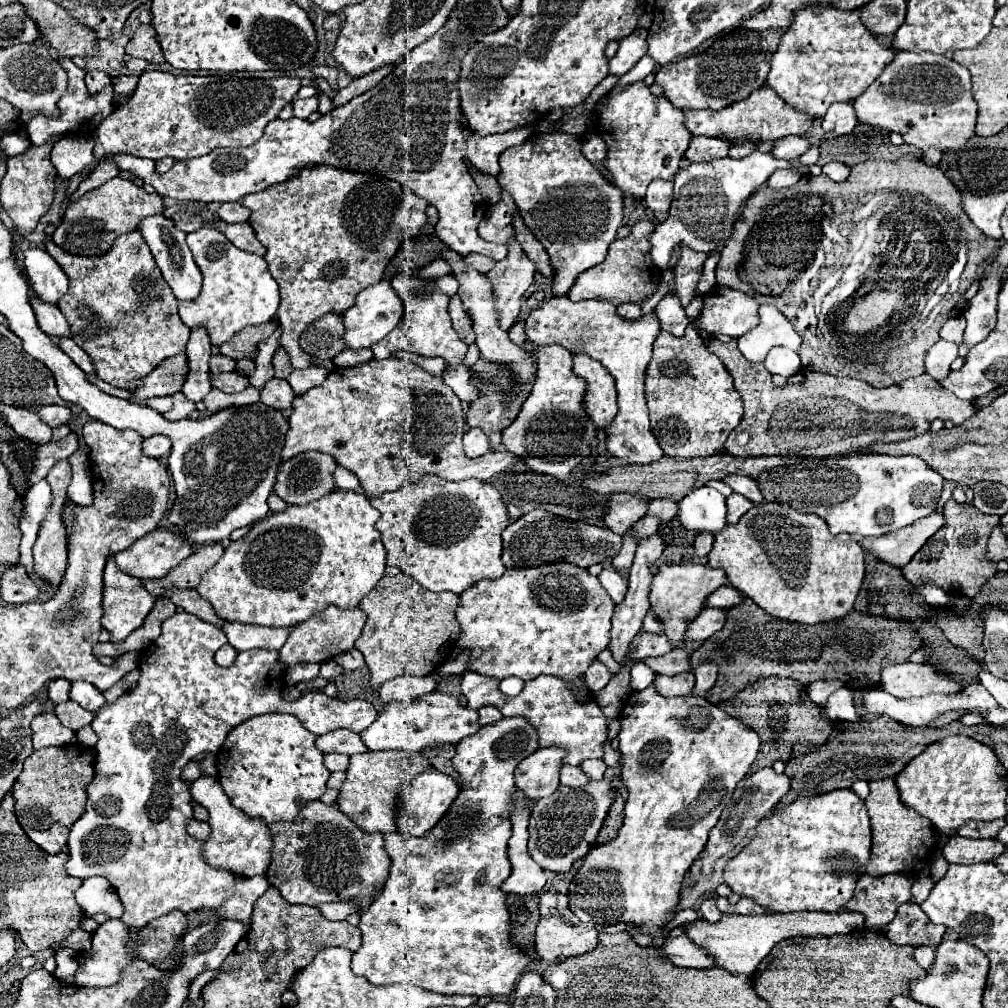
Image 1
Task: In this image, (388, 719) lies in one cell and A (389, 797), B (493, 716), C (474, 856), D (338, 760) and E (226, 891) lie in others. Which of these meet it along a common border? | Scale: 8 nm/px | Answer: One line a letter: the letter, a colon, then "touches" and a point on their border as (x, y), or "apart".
A: touches (395, 749)
B: touches (478, 719)
C: touches (468, 735)
D: apart
E: touches (369, 724)

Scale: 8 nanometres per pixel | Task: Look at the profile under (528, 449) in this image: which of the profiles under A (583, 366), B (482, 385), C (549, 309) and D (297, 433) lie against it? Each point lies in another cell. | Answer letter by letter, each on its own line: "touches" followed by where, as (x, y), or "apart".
A: touches (585, 394)
B: touches (518, 413)
C: touches (556, 344)
D: touches (513, 453)

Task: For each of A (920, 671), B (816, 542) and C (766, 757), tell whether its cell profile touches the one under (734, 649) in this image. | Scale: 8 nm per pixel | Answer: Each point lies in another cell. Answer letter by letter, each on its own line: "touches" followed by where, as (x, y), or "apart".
A: touches (888, 665)
B: touches (792, 621)
C: touches (763, 677)

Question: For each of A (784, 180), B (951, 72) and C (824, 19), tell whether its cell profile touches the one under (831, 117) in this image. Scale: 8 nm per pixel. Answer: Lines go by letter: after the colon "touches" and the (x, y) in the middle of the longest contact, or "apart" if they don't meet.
A: apart
B: touches (855, 112)
C: touches (834, 103)

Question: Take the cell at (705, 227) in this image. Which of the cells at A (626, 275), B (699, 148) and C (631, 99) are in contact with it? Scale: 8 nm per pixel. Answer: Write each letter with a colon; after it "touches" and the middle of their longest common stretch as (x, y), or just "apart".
A: touches (649, 250)
B: touches (706, 161)
C: touches (678, 171)

